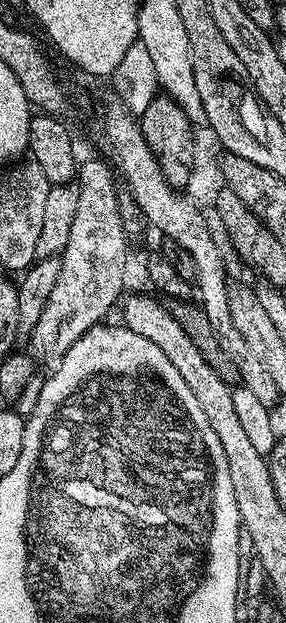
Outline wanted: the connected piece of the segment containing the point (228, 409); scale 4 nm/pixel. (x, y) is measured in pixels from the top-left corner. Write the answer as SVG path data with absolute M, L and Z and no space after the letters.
M127 295L123 298L120 305L122 309L121 322L123 326L131 329L132 332L138 333L140 337L145 337L148 341L154 342L154 345L161 349L171 362L174 369L185 378L186 385L193 390L193 394L198 400L206 419L210 422L210 427L220 436L220 427L228 427L228 423L238 423L238 413L234 410L233 390L231 386L222 381L215 373L214 369L206 363L206 359L194 346L189 334L178 324L178 321L167 313L164 305L156 298L146 295Z

